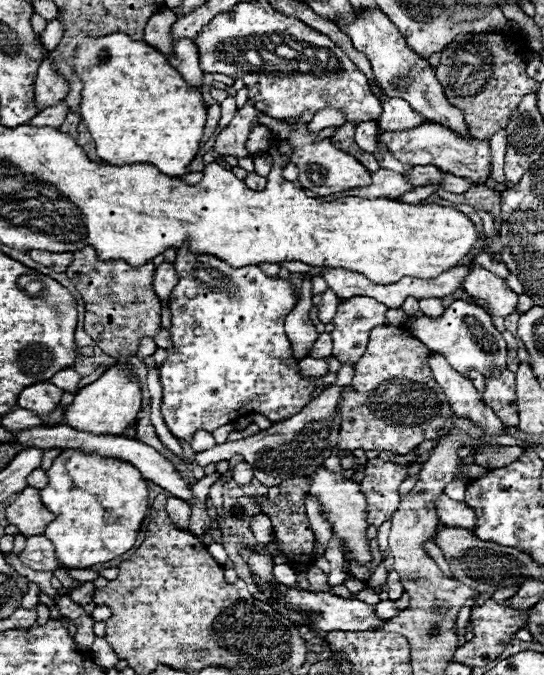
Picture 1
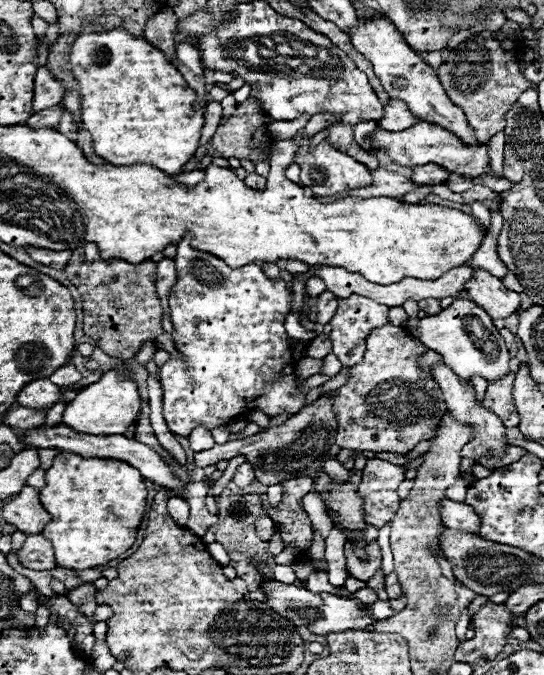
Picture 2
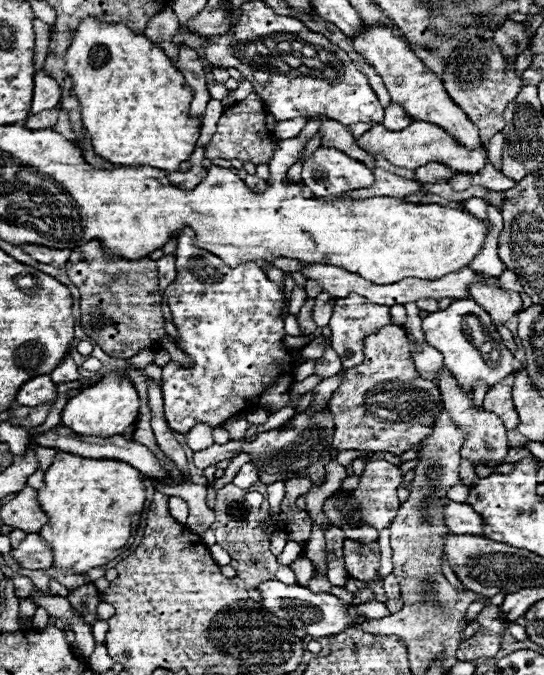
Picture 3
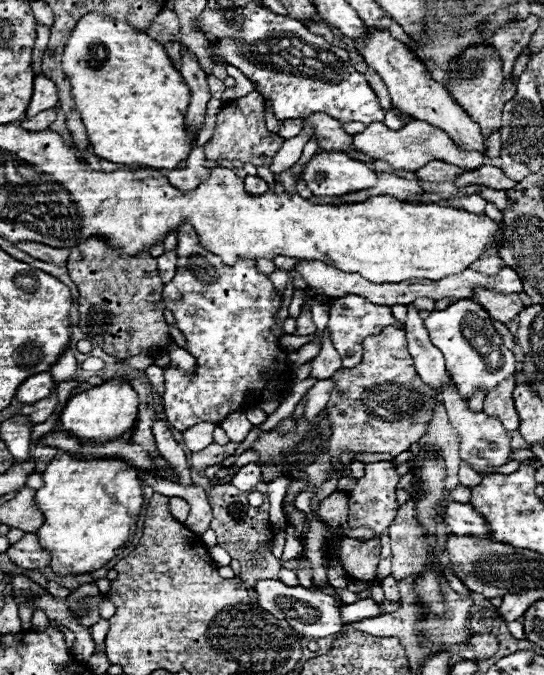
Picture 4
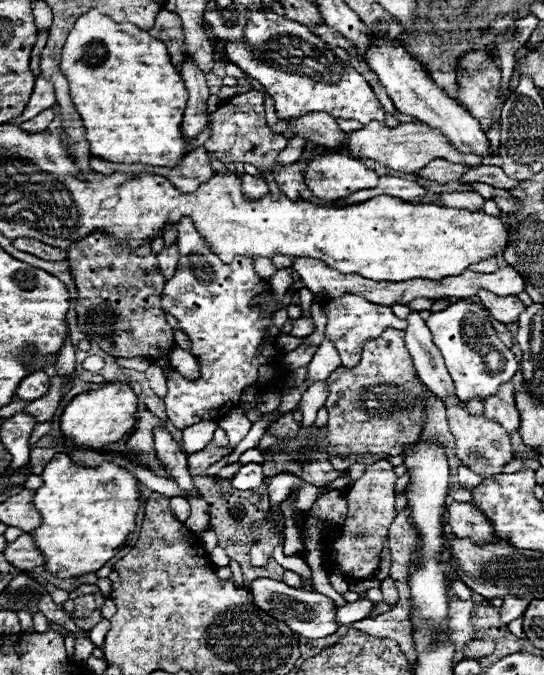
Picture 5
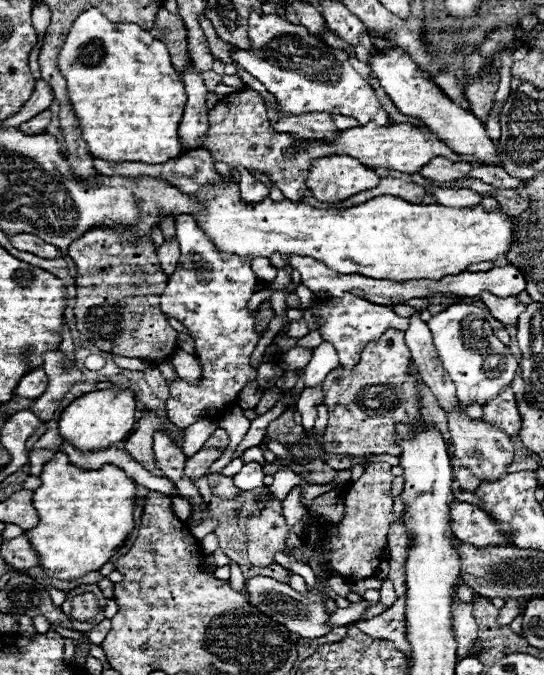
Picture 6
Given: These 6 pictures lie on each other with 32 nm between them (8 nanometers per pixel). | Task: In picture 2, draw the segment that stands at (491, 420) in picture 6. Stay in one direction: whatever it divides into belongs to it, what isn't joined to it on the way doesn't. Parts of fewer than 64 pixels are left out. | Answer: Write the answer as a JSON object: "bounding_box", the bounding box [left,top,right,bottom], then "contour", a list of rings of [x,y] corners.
{"bounding_box":[482,372,518,428],"contour":[[[510,372],[502,380],[488,384],[486,396],[482,400],[484,408],[498,414],[506,428],[518,426],[518,412],[516,412],[516,406],[512,400],[512,386],[514,386],[514,374]]]}

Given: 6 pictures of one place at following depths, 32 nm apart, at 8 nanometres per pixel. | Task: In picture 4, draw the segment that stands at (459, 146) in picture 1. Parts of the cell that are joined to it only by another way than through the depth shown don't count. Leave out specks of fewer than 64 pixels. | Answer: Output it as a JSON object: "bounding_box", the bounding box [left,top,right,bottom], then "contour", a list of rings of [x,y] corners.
{"bounding_box":[352,120,484,172],"contour":[[[412,120],[398,130],[390,130],[382,122],[368,124],[364,132],[352,134],[352,148],[364,152],[366,156],[372,156],[372,160],[388,162],[394,170],[406,170],[406,172],[416,172],[418,168],[422,168],[432,160],[448,160],[448,164],[460,166],[464,170],[474,170],[484,164],[484,154],[460,150],[440,128],[432,128],[430,124],[418,120]]]}

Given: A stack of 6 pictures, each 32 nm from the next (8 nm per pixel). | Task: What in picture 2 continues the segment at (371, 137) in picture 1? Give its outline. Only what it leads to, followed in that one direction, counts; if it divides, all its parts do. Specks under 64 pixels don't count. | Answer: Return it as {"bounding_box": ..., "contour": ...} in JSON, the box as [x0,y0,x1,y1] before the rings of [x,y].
{"bounding_box":[352,120,376,150],"contour":[[[370,120],[370,122],[358,122],[358,124],[352,126],[354,138],[356,138],[356,142],[358,142],[364,150],[366,150],[366,146],[368,146],[368,144],[364,142],[364,138],[366,138],[374,128],[376,128],[376,122],[372,122],[372,120]]]}

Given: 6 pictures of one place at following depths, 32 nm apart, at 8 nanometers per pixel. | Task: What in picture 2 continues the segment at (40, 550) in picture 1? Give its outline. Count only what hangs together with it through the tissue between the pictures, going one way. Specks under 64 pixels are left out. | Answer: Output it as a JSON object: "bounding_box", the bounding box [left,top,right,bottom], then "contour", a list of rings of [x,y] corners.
{"bounding_box":[14,534,56,570],"contour":[[[30,534],[22,548],[14,552],[16,558],[24,568],[30,570],[52,570],[56,568],[54,562],[54,550],[48,540],[44,540],[40,534]]]}

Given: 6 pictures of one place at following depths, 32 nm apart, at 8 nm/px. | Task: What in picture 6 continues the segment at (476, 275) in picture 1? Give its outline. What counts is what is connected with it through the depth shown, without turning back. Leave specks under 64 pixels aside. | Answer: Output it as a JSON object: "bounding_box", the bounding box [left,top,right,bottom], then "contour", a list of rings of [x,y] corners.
{"bounding_box":[480,292,526,326],"contour":[[[482,292],[480,294],[480,300],[488,306],[488,310],[492,312],[492,316],[502,322],[504,326],[514,326],[518,322],[518,316],[526,310],[526,306],[514,296],[508,296],[508,298],[500,298],[500,296],[494,296],[490,292]]]}

